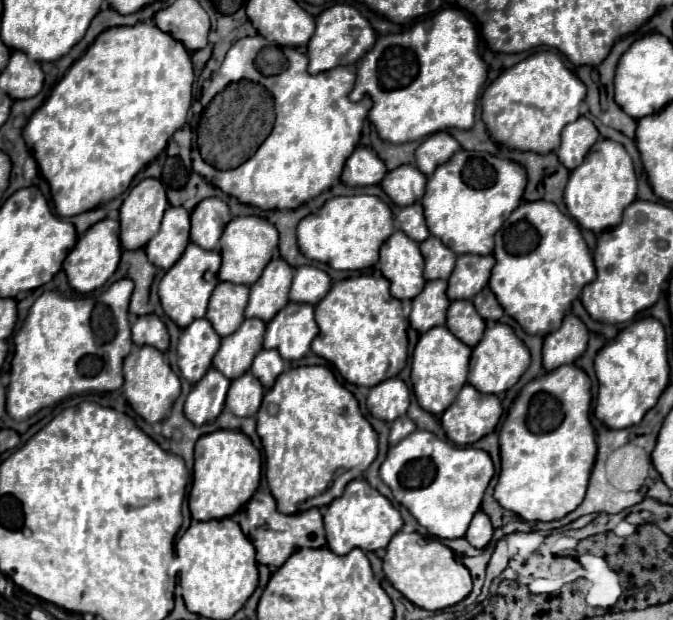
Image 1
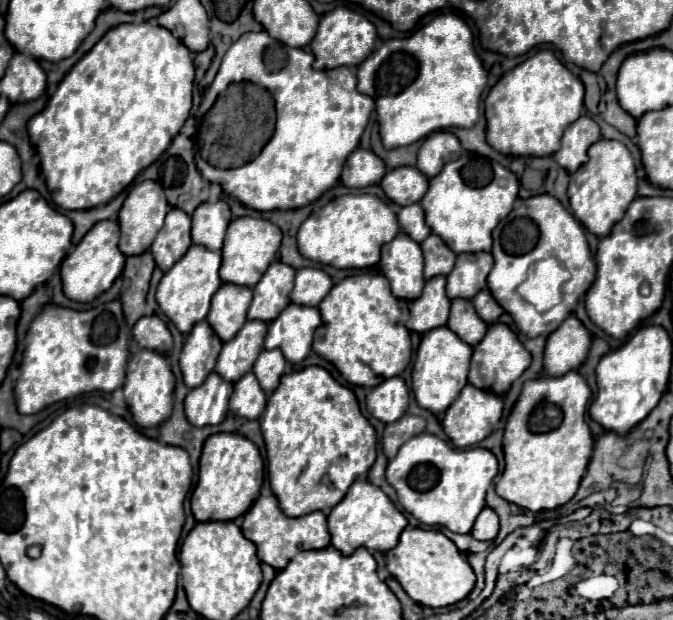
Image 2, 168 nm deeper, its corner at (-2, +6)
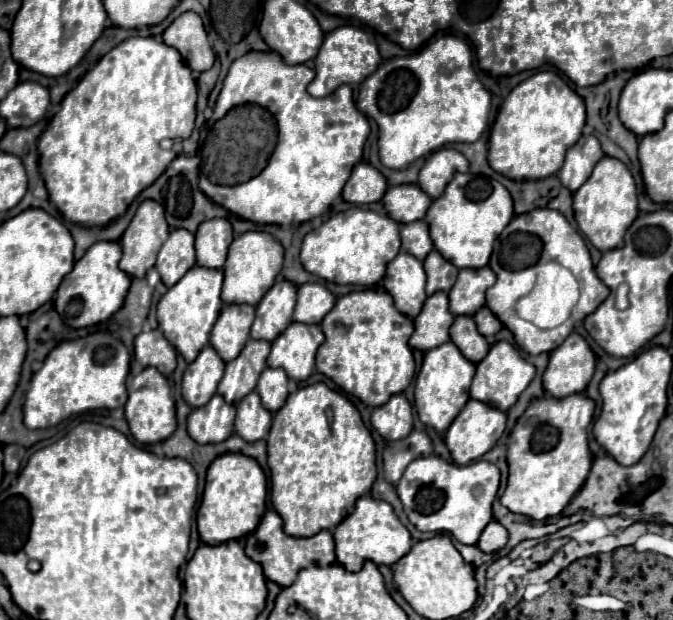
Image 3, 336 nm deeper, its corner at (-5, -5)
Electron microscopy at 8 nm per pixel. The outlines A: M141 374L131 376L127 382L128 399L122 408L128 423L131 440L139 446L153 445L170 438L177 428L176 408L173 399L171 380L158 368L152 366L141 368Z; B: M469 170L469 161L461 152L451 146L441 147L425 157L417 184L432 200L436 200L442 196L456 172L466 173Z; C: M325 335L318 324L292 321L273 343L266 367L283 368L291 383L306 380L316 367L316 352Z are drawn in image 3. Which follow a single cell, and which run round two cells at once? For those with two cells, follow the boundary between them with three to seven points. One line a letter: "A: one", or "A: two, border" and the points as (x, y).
A: one
B: one
C: one

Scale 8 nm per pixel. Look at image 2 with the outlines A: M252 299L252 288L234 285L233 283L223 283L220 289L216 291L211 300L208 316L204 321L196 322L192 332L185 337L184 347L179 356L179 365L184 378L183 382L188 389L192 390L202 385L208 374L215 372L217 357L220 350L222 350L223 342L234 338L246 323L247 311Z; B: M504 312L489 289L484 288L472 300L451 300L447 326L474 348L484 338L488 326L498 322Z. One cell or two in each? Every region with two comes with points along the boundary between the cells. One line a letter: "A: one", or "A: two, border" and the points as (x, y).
A: two, border (204, 320), (213, 331), (223, 341)
B: two, border (471, 300), (475, 313), (489, 325)

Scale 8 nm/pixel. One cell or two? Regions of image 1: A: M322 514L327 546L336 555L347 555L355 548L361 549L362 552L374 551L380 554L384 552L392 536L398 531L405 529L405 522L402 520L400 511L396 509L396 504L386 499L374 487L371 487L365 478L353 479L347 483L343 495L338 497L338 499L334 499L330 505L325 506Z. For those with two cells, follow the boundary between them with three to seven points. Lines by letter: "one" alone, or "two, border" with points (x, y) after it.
A: one

